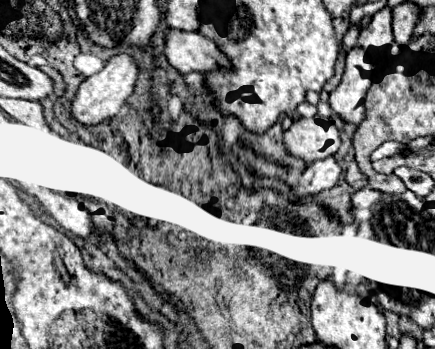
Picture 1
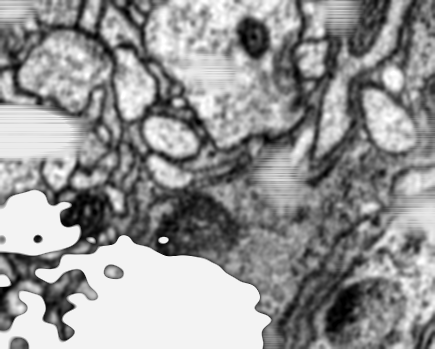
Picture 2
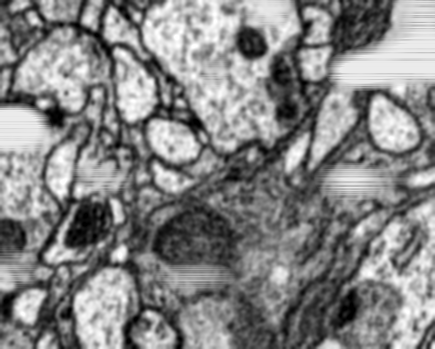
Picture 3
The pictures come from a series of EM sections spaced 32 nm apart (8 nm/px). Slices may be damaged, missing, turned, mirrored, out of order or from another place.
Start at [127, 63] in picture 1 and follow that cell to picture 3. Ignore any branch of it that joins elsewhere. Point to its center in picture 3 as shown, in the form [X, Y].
[394, 129]

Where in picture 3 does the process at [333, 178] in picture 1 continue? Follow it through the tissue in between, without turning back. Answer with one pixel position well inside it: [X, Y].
[171, 180]

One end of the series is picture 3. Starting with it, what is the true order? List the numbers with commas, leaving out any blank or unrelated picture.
3, 2, 1

